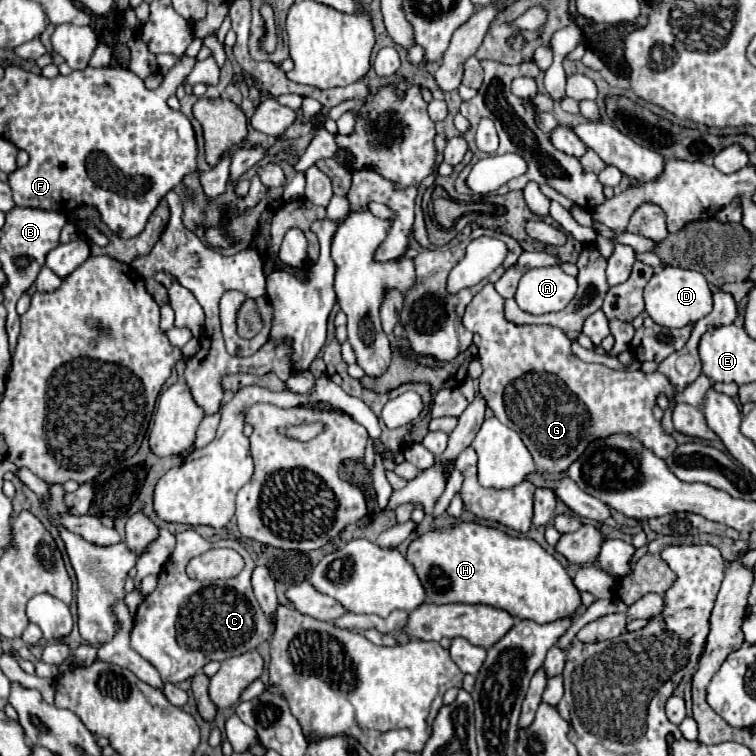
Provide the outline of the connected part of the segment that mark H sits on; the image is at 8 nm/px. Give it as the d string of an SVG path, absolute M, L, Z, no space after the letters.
M476 522L456 524L450 532L436 530L418 536L408 546L406 560L414 566L424 590L426 602L432 604L486 604L506 610L518 620L532 620L536 624L548 624L554 620L570 618L580 608L580 592L564 566L548 554L538 542L530 538L514 538L498 528L488 528Z

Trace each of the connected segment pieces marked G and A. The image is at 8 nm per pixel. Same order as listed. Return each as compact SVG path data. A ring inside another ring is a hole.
M486 284L474 296L474 300L468 304L462 316L462 322L470 332L480 336L478 356L484 368L482 376L478 378L480 396L486 400L494 416L502 424L510 426L522 438L538 470L546 470L552 474L564 472L570 468L570 464L574 464L580 458L580 454L586 450L588 444L612 434L628 434L636 438L638 442L644 444L644 448L654 452L658 458L668 458L676 450L676 442L672 440L672 436L662 436L660 422L652 420L652 408L656 404L658 394L664 392L668 398L672 396L672 384L668 384L668 378L660 376L660 372L654 374L644 374L642 370L616 372L604 364L588 364L578 360L570 350L568 336L564 336L564 332L560 332L558 328L516 326L508 322L504 318L504 298L494 290L492 284ZM568 392L572 394L570 398L566 398Z
M534 268L528 270L518 286L516 302L524 312L548 314L568 306L574 298L578 282L562 268Z

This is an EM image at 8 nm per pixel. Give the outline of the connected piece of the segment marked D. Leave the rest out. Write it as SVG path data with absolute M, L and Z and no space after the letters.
M664 266L658 270L644 288L644 302L648 316L666 328L682 328L694 324L712 312L712 290L700 272Z

